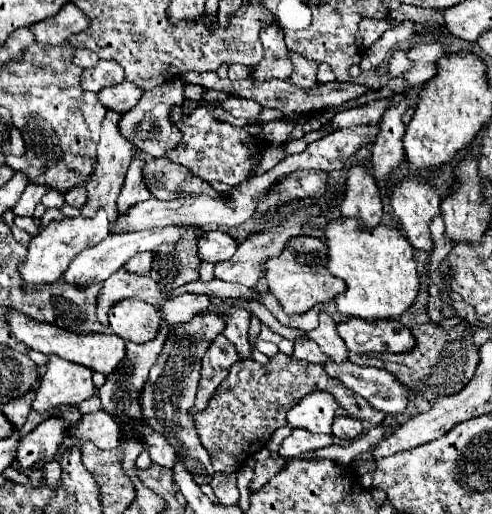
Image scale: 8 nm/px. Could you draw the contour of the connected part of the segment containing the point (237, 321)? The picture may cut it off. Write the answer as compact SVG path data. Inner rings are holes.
M232 307L230 315L226 315L226 331L222 333L230 343L234 343L240 359L250 359L252 349L248 345L248 327L250 327L250 313L240 307Z

